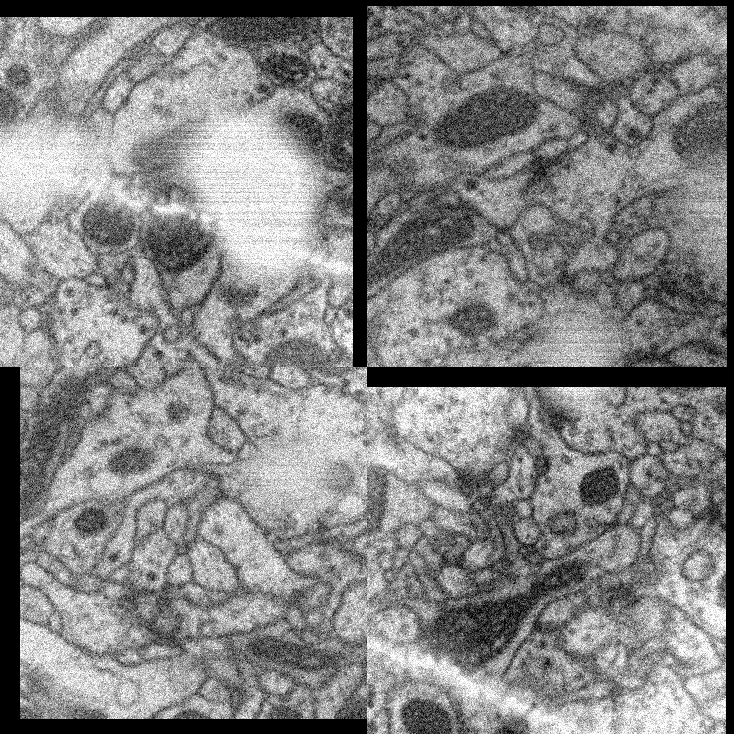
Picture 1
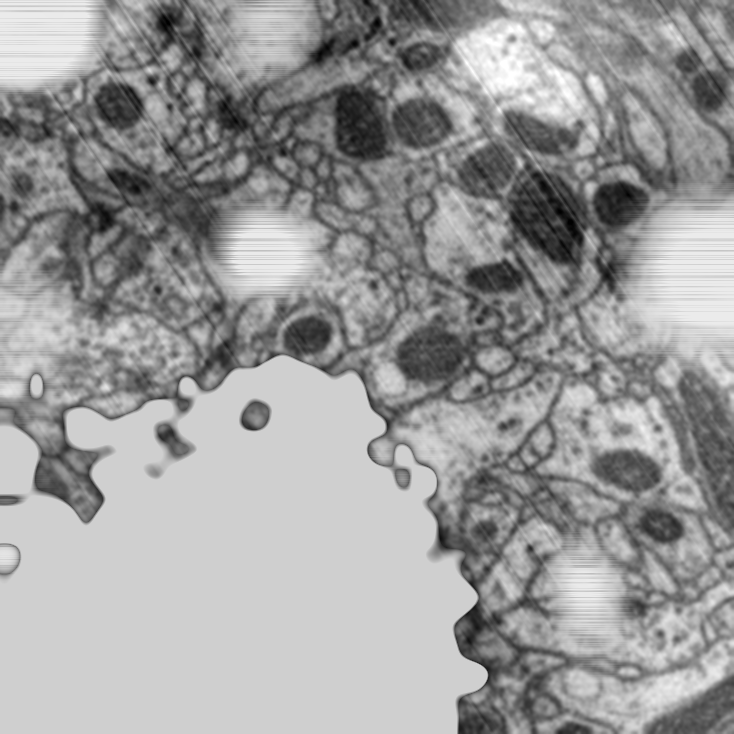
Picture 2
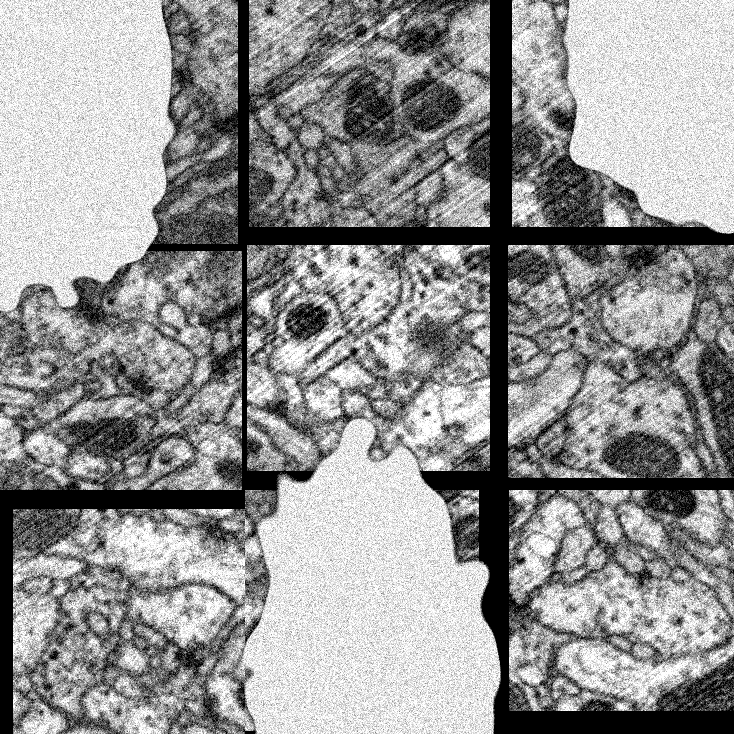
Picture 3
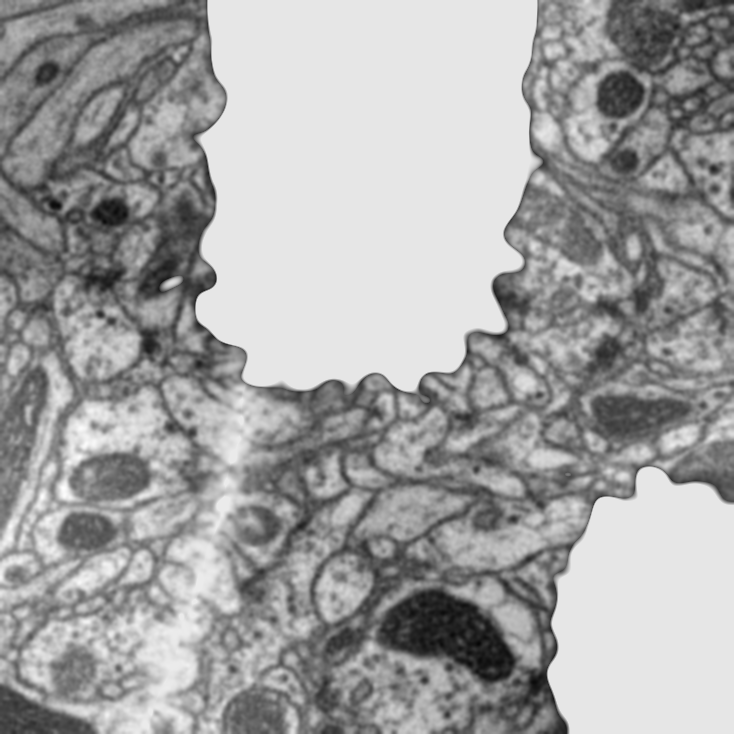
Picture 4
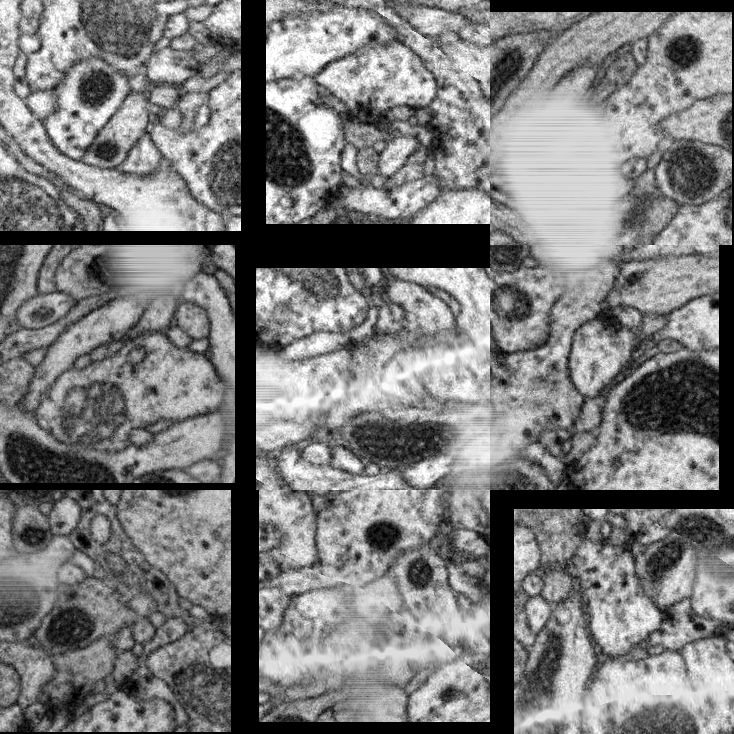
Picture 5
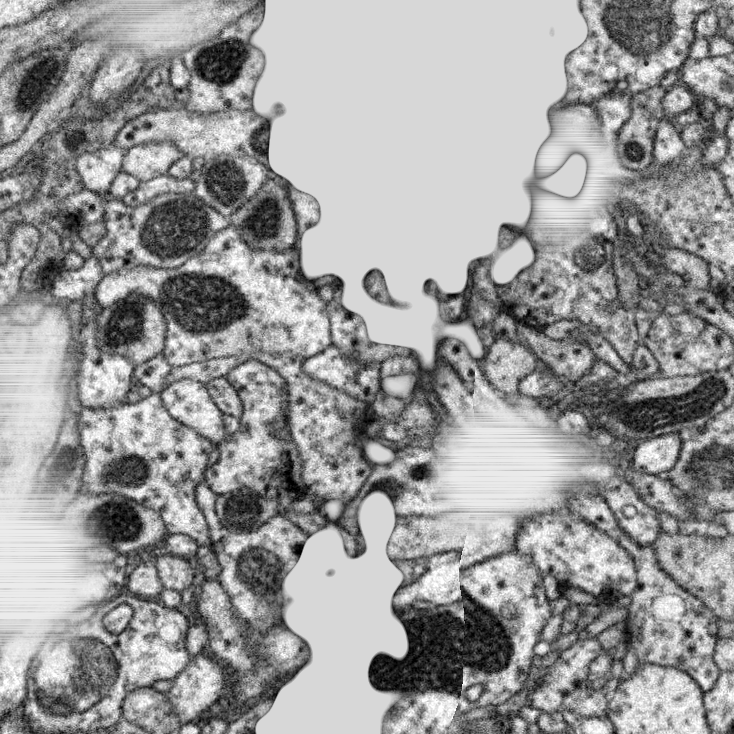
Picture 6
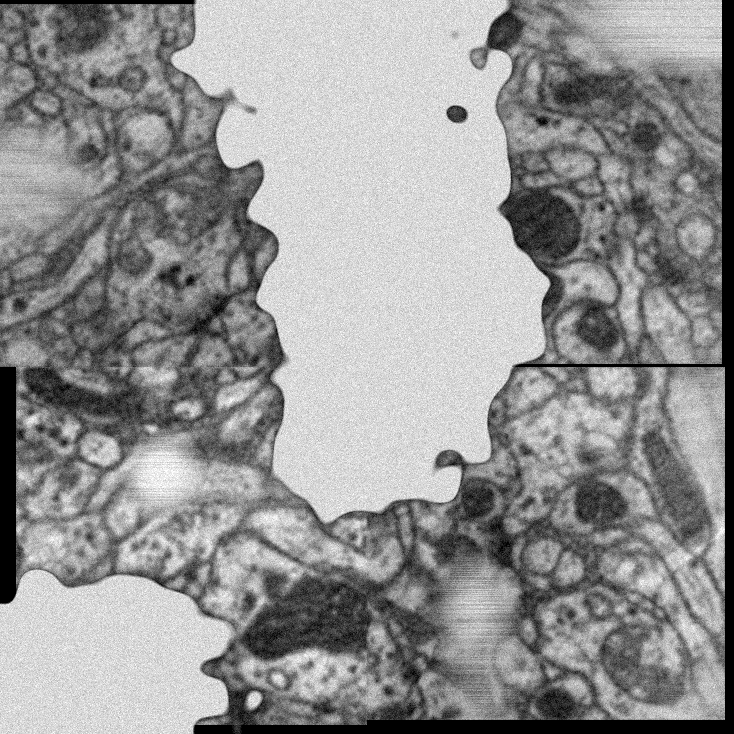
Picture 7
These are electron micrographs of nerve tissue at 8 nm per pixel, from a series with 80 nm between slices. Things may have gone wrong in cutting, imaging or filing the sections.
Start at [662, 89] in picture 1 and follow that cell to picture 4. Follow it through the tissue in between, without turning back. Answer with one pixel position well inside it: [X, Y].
[522, 449]

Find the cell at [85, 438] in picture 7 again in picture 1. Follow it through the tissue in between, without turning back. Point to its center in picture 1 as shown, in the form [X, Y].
[694, 75]

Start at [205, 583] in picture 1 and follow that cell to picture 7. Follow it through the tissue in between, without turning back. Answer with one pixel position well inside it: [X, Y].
[540, 555]

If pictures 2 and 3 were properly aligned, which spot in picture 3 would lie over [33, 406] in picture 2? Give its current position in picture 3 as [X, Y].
[30, 412]

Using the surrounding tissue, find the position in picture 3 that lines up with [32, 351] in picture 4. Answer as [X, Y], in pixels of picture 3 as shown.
[716, 328]

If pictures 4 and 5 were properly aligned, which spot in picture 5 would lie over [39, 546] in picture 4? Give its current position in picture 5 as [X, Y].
[60, 289]

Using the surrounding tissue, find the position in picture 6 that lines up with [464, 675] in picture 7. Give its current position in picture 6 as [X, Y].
[254, 689]

